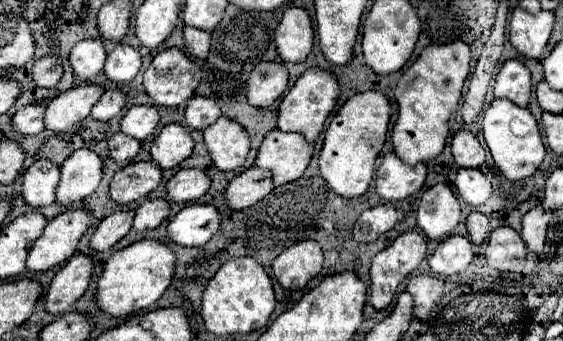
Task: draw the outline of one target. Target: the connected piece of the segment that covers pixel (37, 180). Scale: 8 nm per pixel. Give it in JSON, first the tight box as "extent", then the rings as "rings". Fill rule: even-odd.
{"extent":[21,159,59,207],"rings":[[[39,159],[23,175],[21,195],[31,207],[47,207],[53,203],[55,187],[59,181],[59,165]]]}

